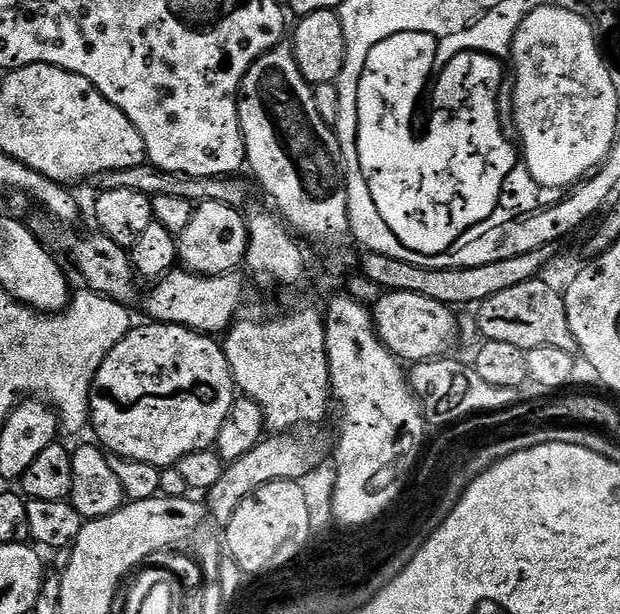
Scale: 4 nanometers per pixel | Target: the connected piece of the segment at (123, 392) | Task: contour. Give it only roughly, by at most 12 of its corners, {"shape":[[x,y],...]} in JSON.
{"shape":[[135,325],[90,385],[111,455],[170,468],[236,401],[213,337]]}

